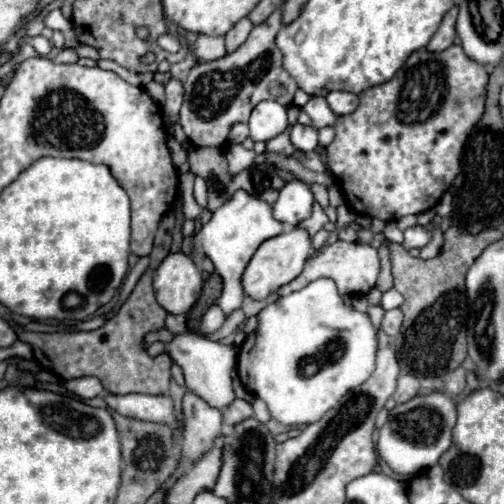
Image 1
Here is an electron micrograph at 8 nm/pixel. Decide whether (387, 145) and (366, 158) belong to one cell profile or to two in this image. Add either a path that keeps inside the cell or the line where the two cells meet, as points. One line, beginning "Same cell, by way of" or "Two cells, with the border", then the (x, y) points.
Same cell, by way of (375, 159)

